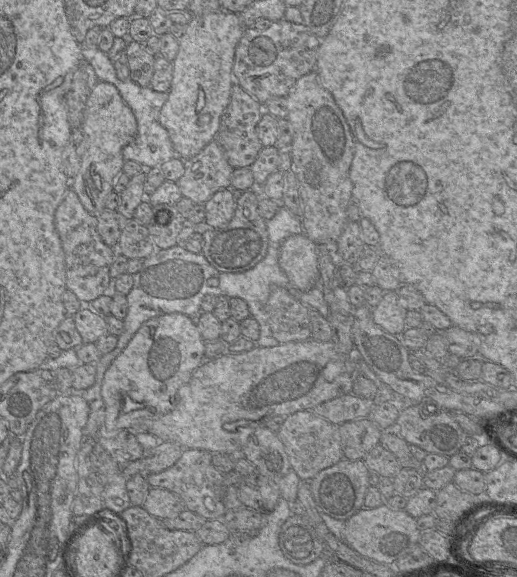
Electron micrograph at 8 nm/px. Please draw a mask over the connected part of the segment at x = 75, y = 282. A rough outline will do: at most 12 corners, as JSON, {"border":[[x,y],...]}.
{"border":[[71,188],[55,211],[66,287],[83,305],[111,292],[116,249]]}

